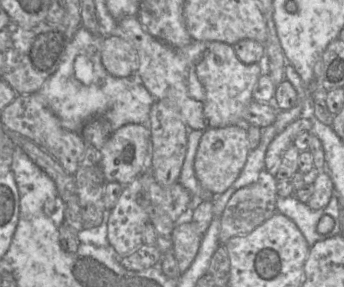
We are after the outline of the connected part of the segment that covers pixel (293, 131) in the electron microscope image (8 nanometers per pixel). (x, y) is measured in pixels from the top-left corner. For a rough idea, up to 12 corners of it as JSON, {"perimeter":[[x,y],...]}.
{"perimeter":[[299,118],[268,146],[265,169],[275,173],[287,148],[313,123]]}

